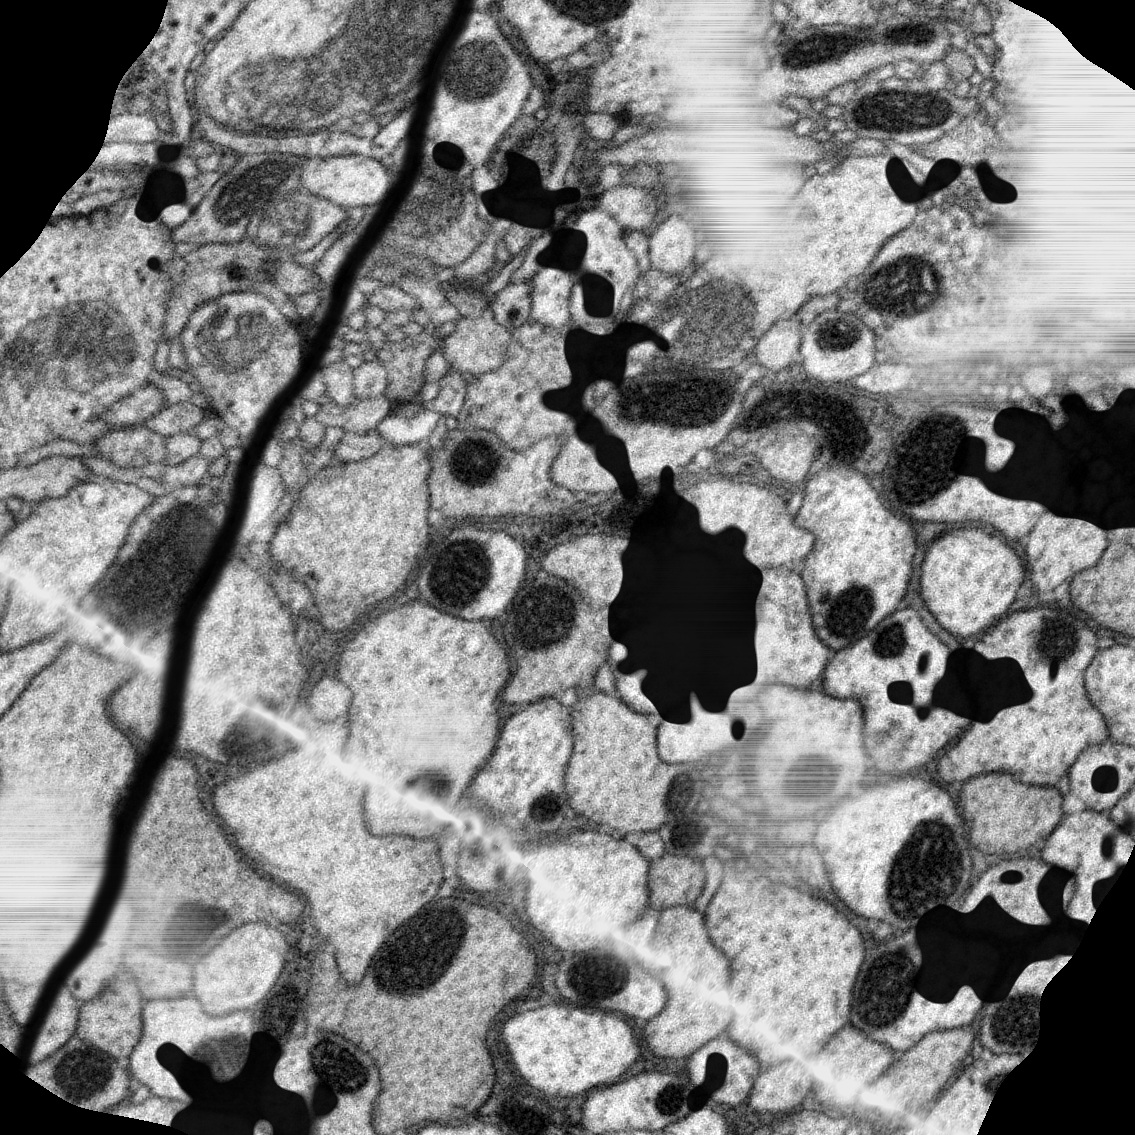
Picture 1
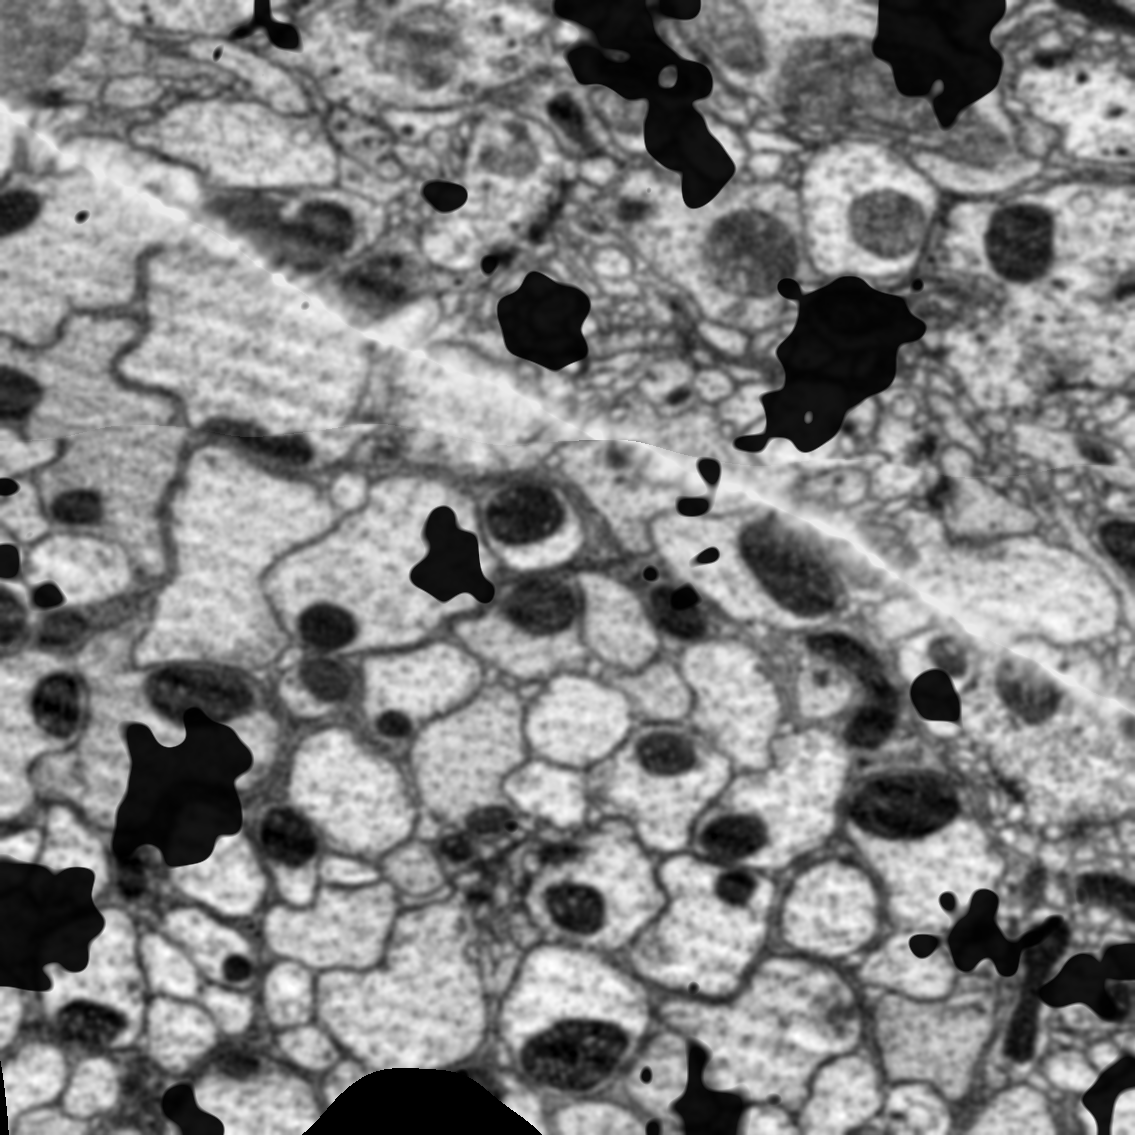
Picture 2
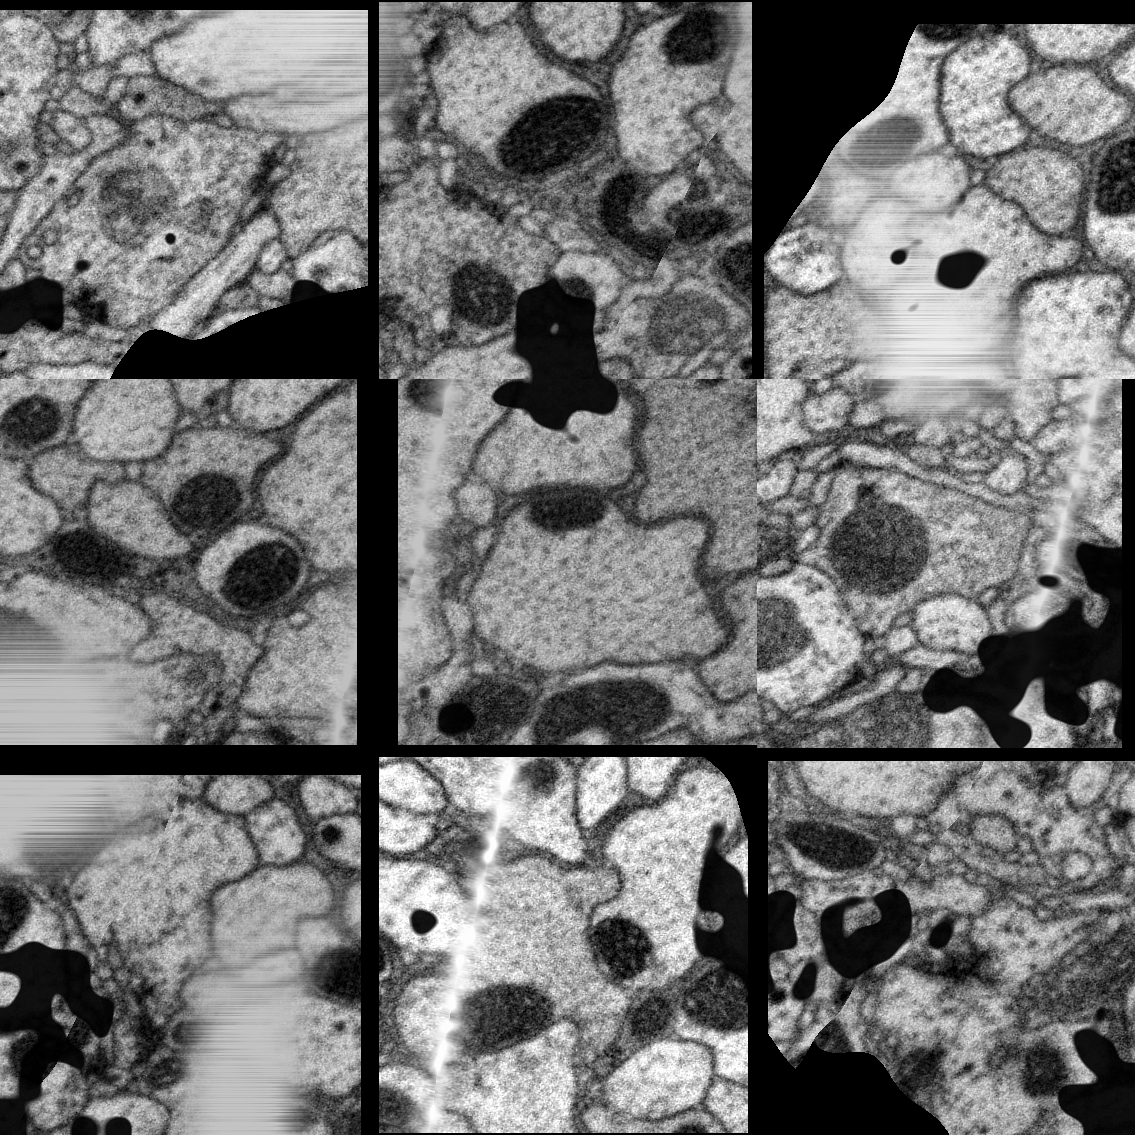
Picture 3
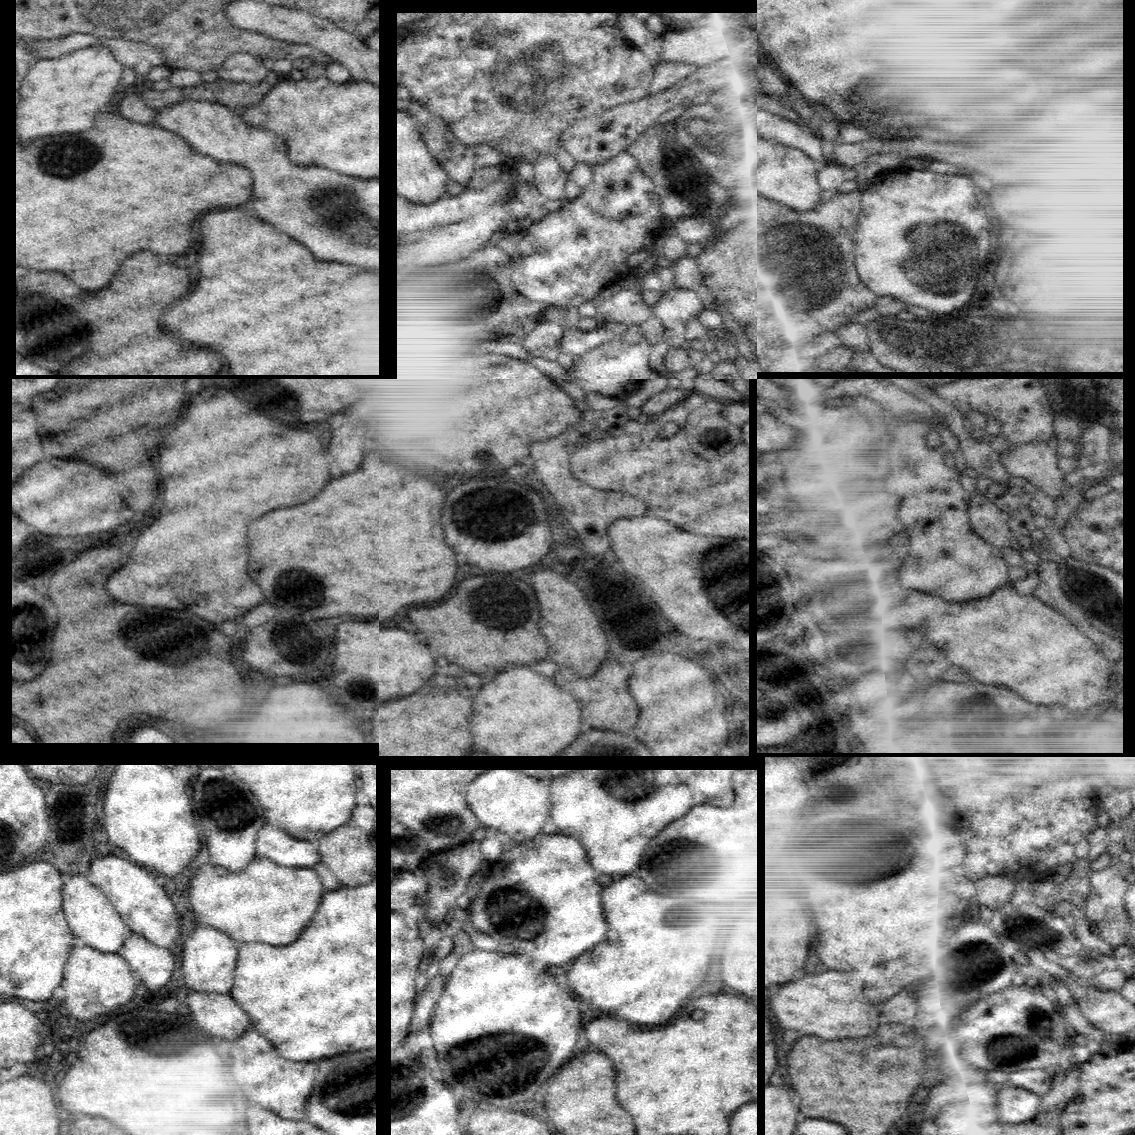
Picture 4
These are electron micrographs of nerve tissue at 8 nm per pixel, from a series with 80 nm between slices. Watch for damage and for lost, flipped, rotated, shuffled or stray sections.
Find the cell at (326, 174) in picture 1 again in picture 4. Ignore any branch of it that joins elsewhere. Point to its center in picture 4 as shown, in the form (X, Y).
(783, 173)

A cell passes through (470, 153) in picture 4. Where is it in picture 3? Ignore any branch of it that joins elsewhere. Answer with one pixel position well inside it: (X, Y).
(144, 96)

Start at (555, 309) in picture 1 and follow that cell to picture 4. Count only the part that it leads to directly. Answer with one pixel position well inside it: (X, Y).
(761, 432)

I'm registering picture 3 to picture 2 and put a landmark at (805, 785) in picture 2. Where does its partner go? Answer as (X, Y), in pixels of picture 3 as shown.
(650, 113)

